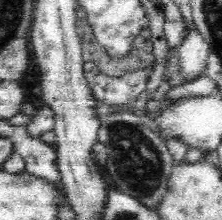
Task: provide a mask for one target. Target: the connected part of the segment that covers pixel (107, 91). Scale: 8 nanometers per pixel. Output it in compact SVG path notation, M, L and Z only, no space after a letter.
M84 61L83 72L92 97L105 104L130 104L145 90L148 81L145 69L125 73L122 77L110 77L91 61Z

